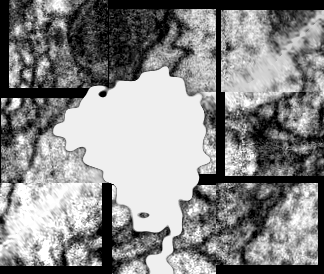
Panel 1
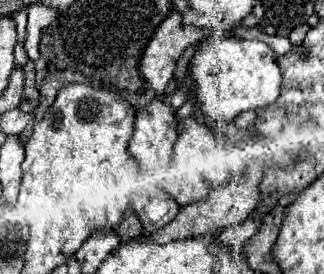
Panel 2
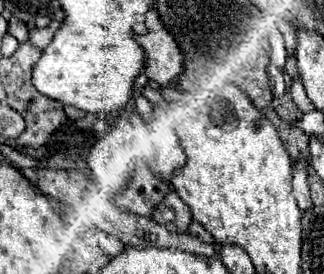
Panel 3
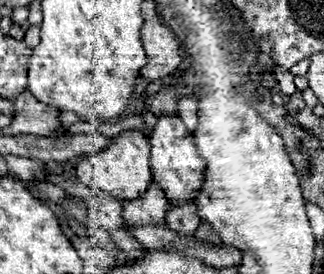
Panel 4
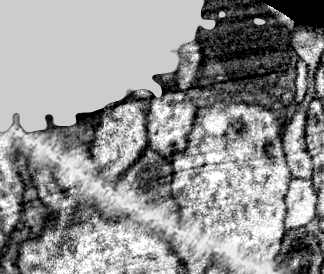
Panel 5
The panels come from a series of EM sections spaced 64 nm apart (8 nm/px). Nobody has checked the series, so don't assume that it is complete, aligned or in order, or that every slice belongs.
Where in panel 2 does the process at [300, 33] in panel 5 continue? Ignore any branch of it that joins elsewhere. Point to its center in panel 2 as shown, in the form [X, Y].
[39, 16]

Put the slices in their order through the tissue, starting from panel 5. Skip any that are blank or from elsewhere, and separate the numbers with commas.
5, 2, 3, 1, 4

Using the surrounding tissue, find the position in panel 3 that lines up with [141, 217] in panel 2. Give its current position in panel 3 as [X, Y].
[183, 221]

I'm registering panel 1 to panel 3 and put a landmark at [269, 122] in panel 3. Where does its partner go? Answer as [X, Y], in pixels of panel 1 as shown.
[45, 127]

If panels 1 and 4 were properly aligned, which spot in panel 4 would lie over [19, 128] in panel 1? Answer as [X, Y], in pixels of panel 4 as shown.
[301, 125]

